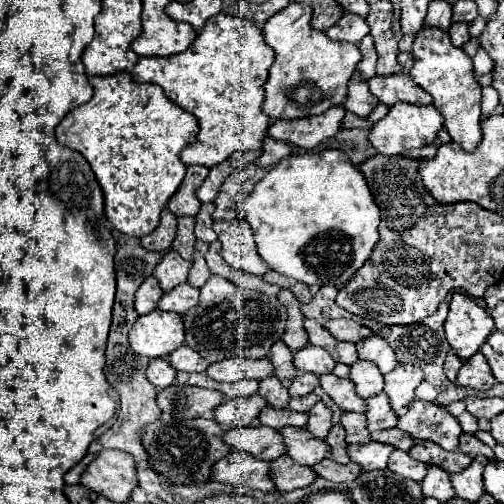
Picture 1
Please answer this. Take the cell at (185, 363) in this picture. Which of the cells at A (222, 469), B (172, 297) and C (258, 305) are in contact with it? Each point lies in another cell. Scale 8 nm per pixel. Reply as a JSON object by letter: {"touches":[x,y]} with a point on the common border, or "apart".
{"A":"apart","B":"apart","C":{"touches":[197,352]}}

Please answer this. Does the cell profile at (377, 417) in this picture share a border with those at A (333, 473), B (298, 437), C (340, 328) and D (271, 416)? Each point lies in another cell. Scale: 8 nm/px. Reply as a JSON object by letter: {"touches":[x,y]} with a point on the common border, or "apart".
{"A":"apart","B":"apart","C":"apart","D":"apart"}

